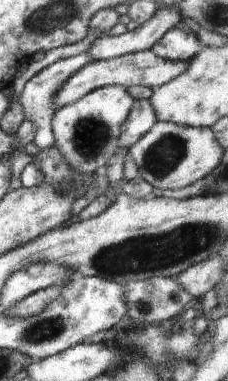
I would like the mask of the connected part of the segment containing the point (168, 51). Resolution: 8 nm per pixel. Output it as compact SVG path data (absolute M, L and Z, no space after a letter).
M171 28L157 40L151 50L169 61L187 61L192 60L202 47L195 33Z

